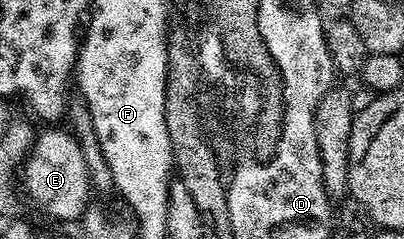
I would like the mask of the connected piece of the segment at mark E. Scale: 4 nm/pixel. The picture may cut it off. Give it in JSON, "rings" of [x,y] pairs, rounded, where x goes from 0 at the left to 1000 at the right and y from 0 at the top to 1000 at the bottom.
{"rings":[[[124,527],[87,573],[50,715],[50,762],[62,816],[67,803],[72,828],[109,891],[139,921],[191,925],[220,858],[228,782],[193,582],[176,548],[158,548],[153,536]]]}

